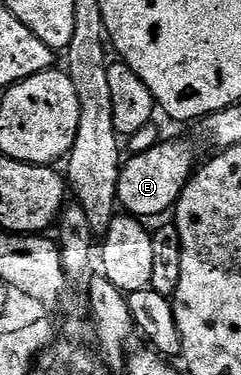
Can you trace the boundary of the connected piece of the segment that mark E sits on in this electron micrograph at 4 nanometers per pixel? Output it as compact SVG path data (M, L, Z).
M161 141L122 164L117 183L117 204L128 216L138 219L157 217L168 209L170 212L194 172L193 149L187 142Z

